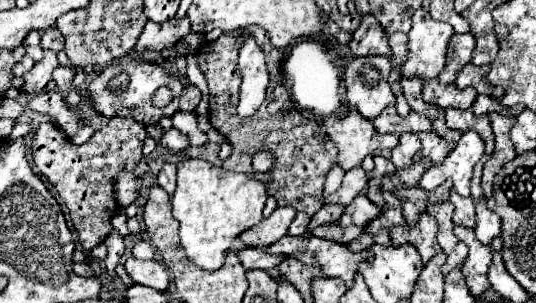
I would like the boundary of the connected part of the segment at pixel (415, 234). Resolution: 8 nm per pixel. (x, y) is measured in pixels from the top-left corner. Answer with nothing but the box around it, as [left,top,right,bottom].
[390,214,442,262]

